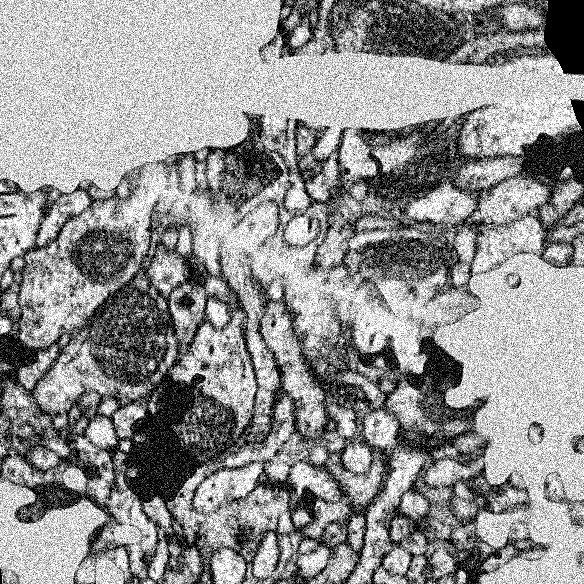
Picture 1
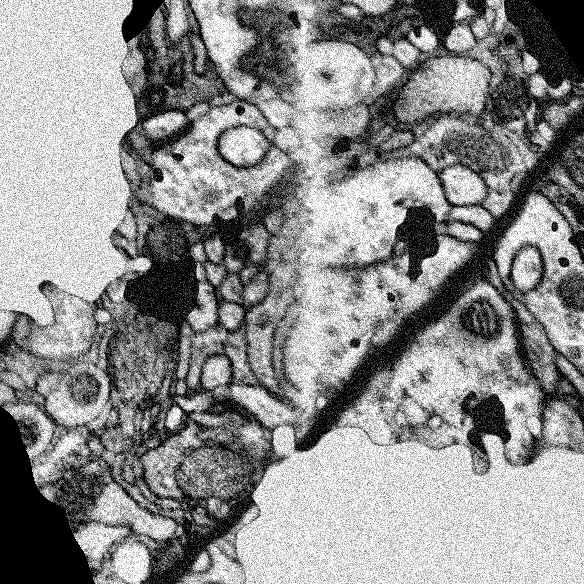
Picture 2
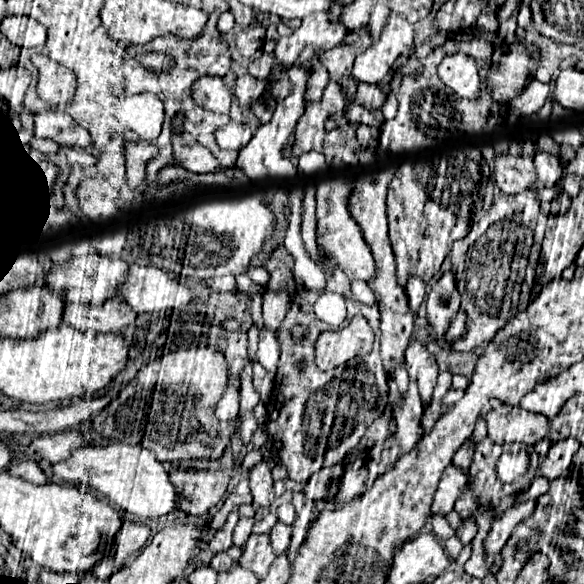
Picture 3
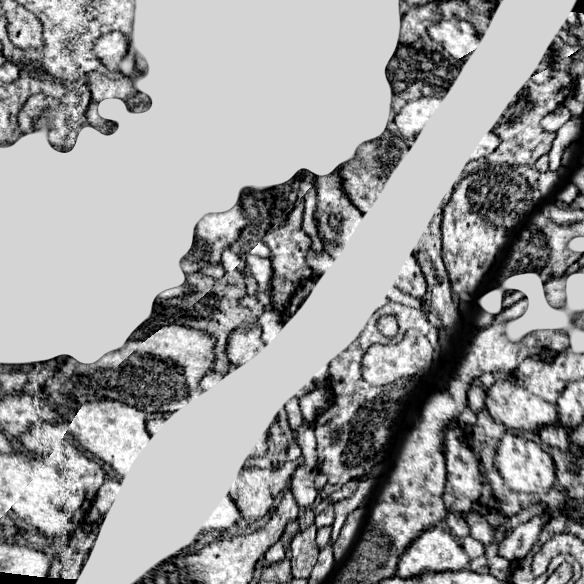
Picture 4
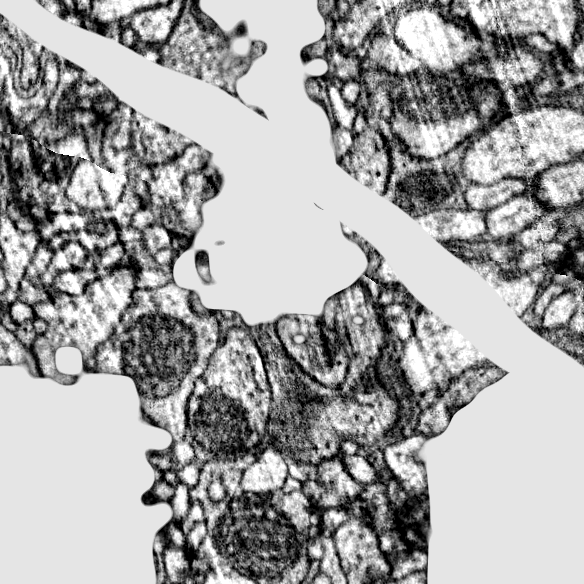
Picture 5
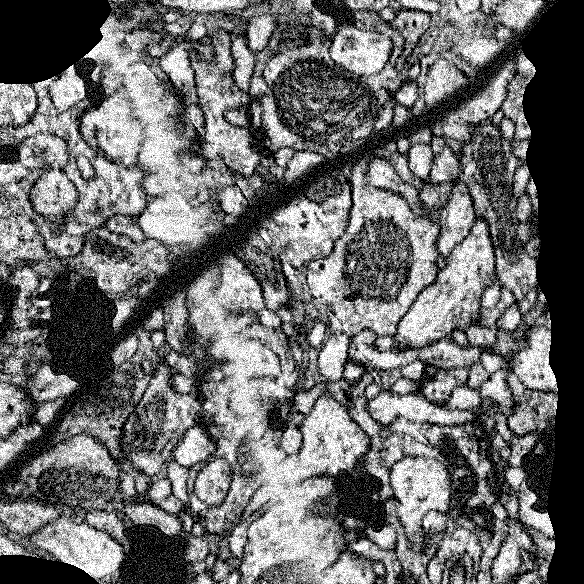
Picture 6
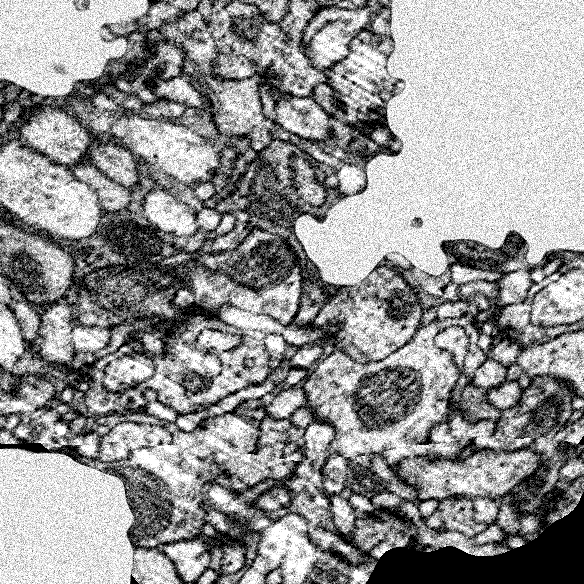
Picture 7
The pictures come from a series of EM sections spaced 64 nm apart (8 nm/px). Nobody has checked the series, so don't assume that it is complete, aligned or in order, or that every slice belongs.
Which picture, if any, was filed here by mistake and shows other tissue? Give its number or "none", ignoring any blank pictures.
2

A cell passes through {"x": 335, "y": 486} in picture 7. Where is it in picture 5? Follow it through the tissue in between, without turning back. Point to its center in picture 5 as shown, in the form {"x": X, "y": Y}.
{"x": 154, "y": 237}

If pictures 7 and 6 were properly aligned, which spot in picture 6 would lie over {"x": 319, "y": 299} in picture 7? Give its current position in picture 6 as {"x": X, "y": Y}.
{"x": 268, "y": 259}

